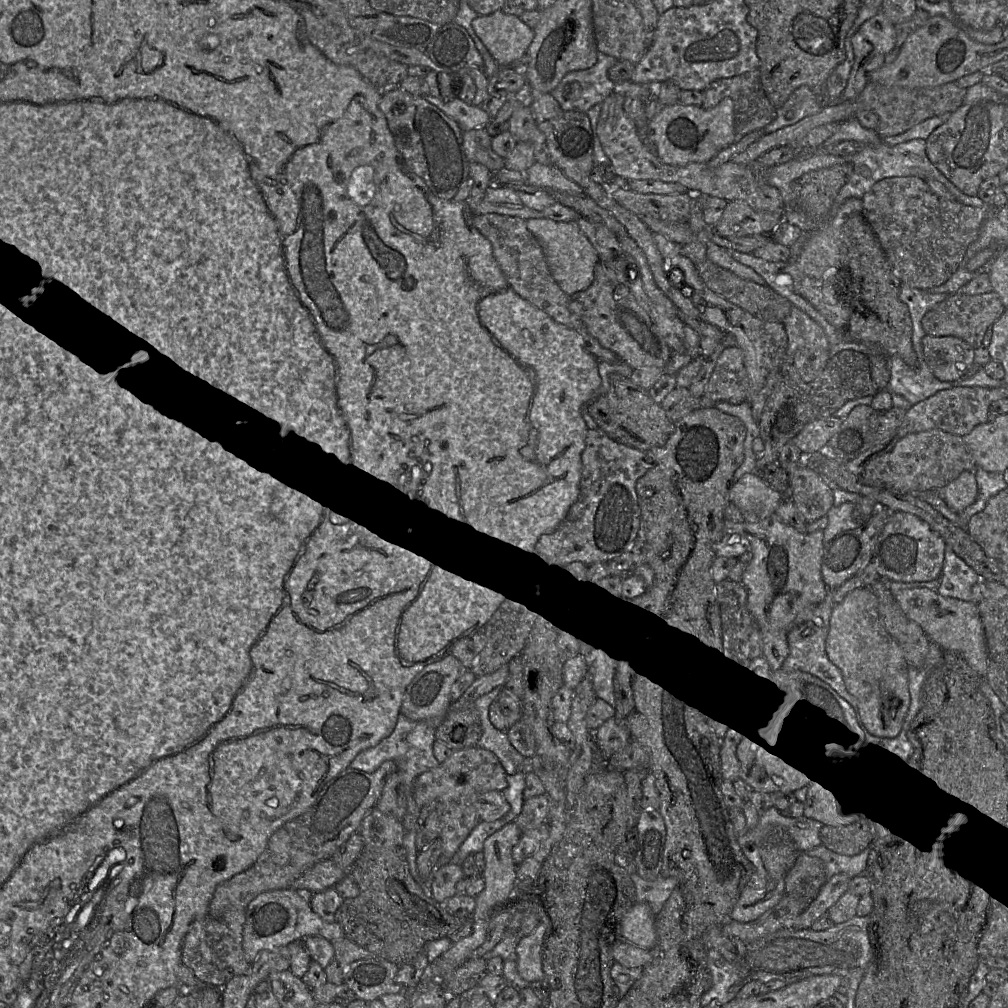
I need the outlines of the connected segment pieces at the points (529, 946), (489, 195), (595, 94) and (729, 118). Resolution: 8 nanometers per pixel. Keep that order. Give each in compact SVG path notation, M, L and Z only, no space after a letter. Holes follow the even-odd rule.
M545 924L539 925L528 935L522 937L516 946L517 971L528 982L543 978L542 946L546 937Z
M491 184L480 202L465 200L474 215L496 213L507 216L517 216L524 220L543 218L542 211L537 211L524 205L518 191L500 184Z
M597 53L597 62L585 70L575 70L563 77L560 83L550 92L553 98L565 111L587 111L596 104L601 104L606 97L614 92L615 83L608 77L608 70L617 63L617 59ZM573 82L581 86L580 98L567 100L564 89Z
M729 97L723 98L712 109L684 105L680 102L665 106L647 126L647 140L655 146L656 155L663 163L674 166L708 163L737 138L734 127L734 102Z

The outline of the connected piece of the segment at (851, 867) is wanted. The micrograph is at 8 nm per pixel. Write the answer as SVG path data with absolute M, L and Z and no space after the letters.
M821 844L807 852L823 861L828 878L835 874L854 877L867 870L873 849L874 844L855 854L840 854Z

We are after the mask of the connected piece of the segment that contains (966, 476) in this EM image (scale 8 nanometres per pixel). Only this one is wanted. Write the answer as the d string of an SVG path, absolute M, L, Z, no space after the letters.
M974 470L963 471L955 480L937 490L939 497L956 513L962 513L978 496Z

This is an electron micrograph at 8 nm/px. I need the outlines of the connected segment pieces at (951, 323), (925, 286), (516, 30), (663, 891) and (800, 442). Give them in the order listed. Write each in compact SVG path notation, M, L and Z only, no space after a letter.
M994 291L978 295L957 293L948 295L945 300L927 312L922 319L922 327L926 335L957 337L977 349L981 346L986 331L992 328L1005 309L999 295Z
M892 177L880 180L874 184L871 190L862 198L862 208L863 215L874 232L881 248L885 252L894 274L902 283L908 284L909 286L920 290L931 290L944 284L962 265L962 260L964 259L969 246L976 240L984 221L990 215L996 215L996 209L994 209L991 205L984 205L983 207L972 207L964 205L957 200L944 199L932 192L926 183L926 180L918 177Z
M502 9L489 15L478 15L472 22L473 29L499 66L510 66L527 53L533 41L534 30L520 17L506 14Z
M634 873L631 878L636 891L635 902L648 904L655 914L658 914L678 886L678 880L674 877L660 875L655 880L649 881L640 877L638 873Z
M836 416L814 420L794 438L794 443L804 455L818 455L826 448L841 423L842 420Z

